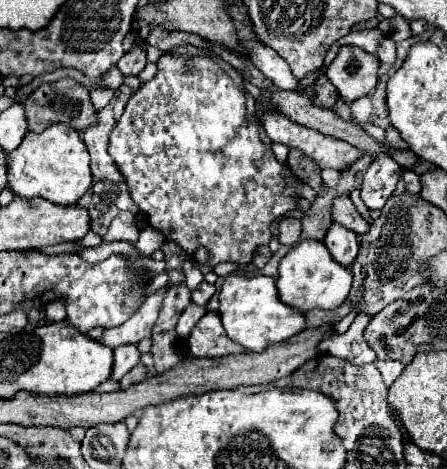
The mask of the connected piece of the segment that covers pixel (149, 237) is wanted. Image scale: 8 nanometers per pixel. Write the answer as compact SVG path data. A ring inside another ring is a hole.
M146 228L146 230L142 230L142 234L140 234L140 240L134 244L134 246L140 246L140 252L138 252L138 256L150 256L152 252L156 252L160 246L162 246L162 236L160 236L160 232L158 230L154 230L154 228Z

